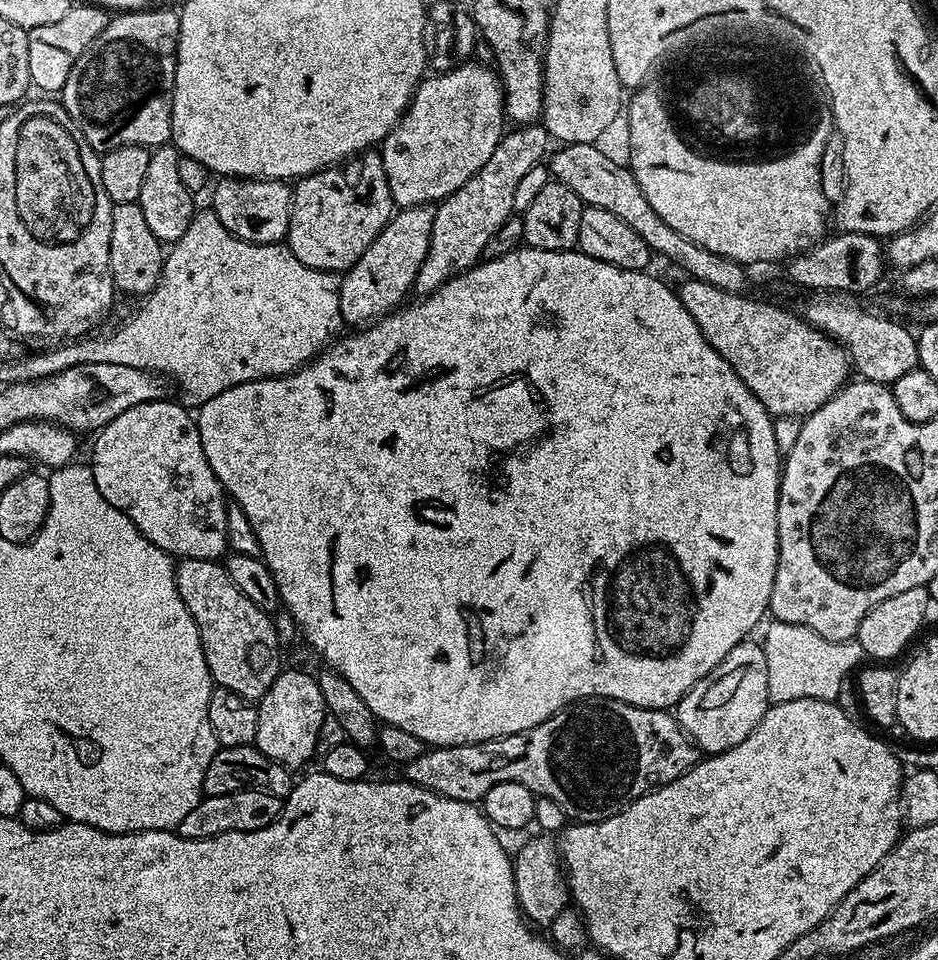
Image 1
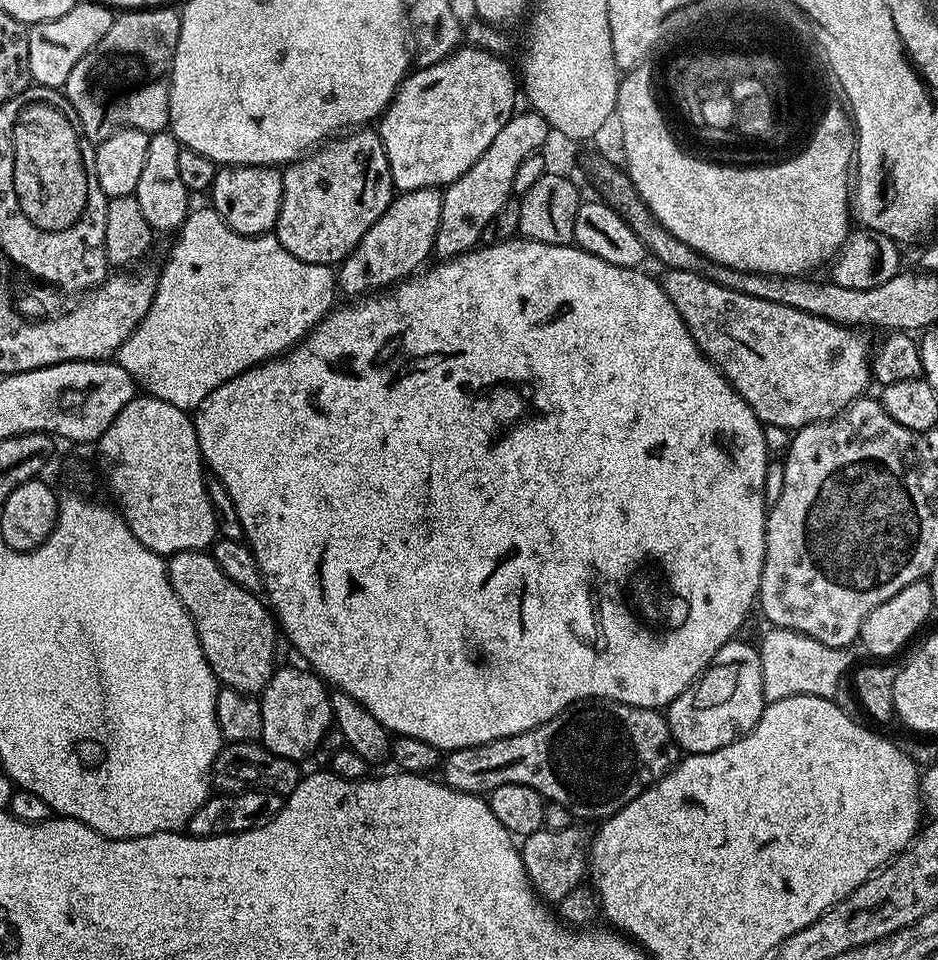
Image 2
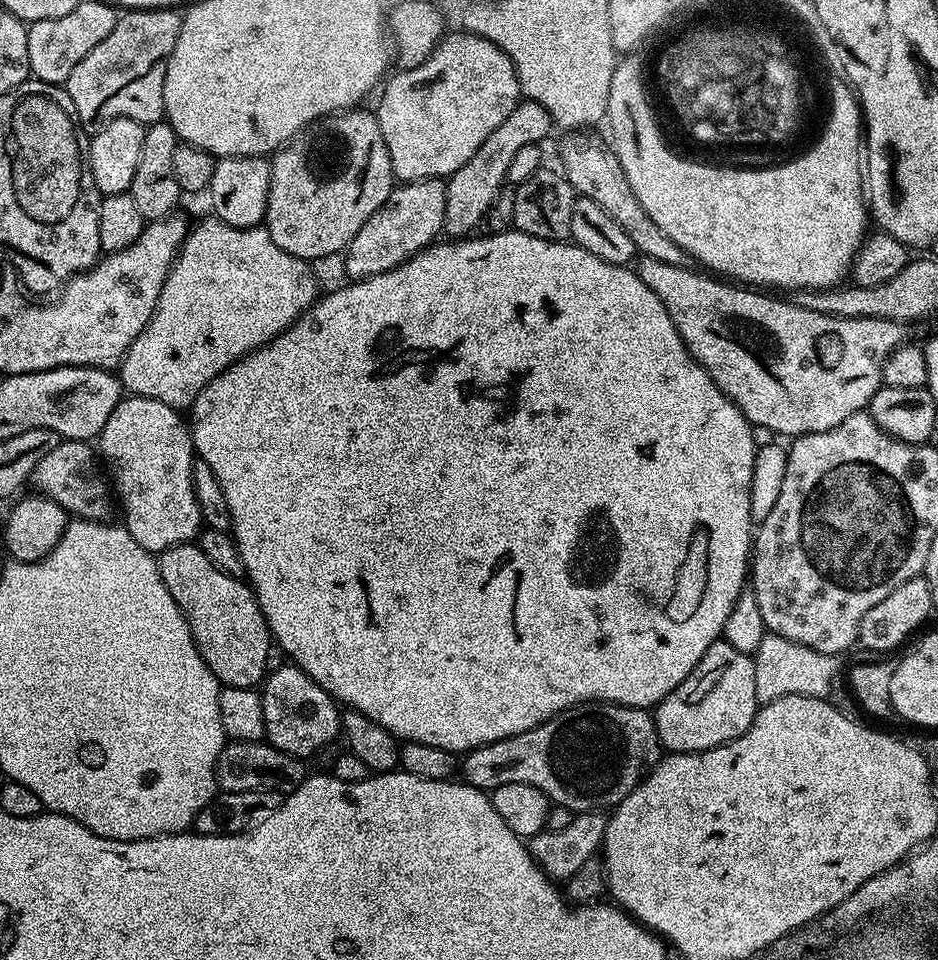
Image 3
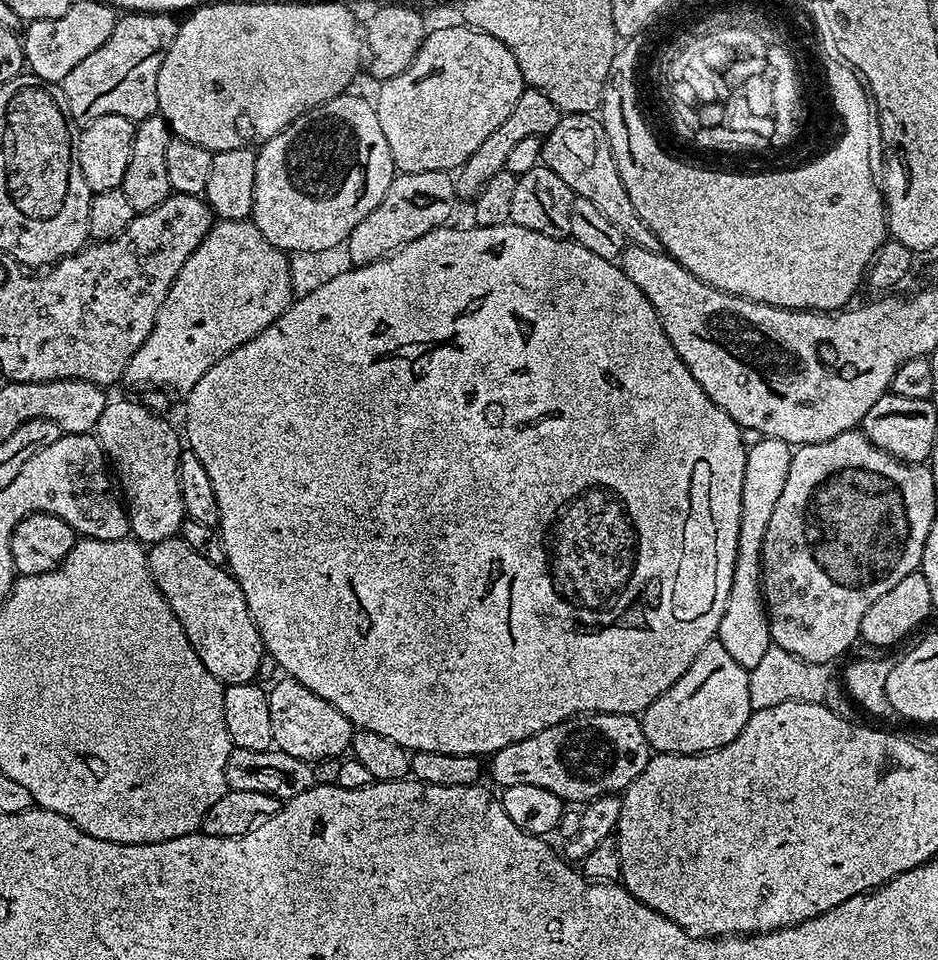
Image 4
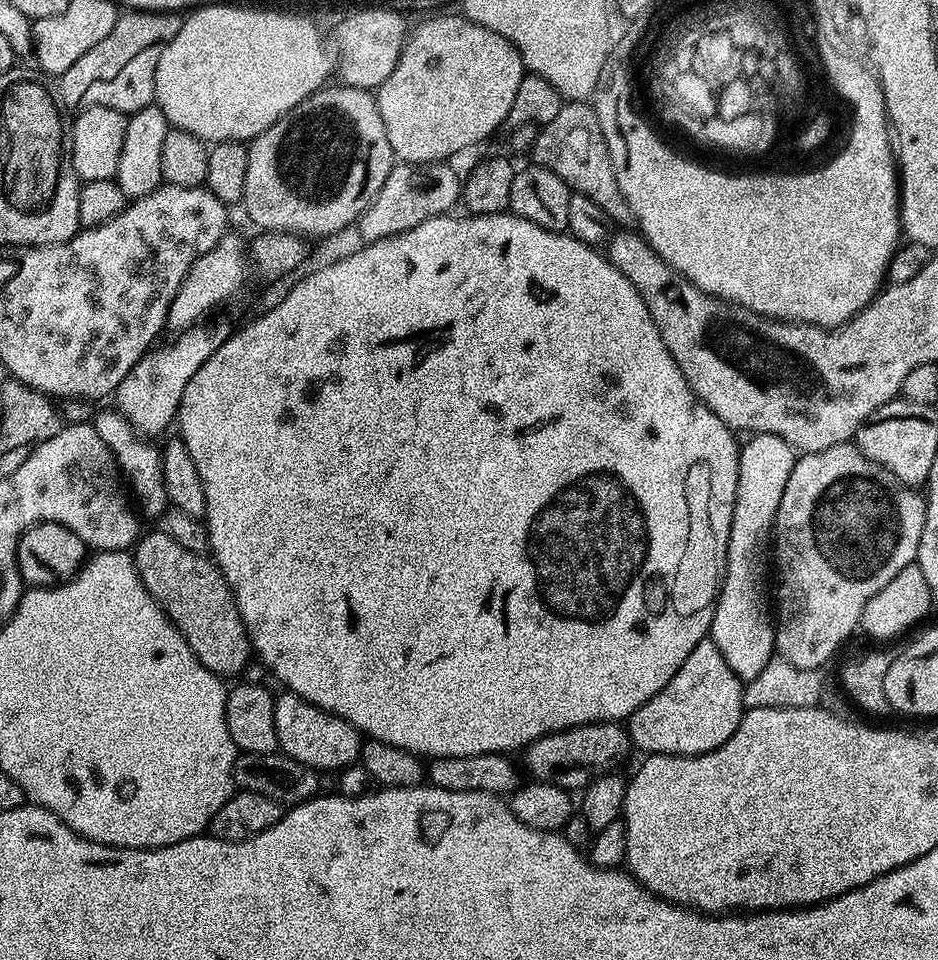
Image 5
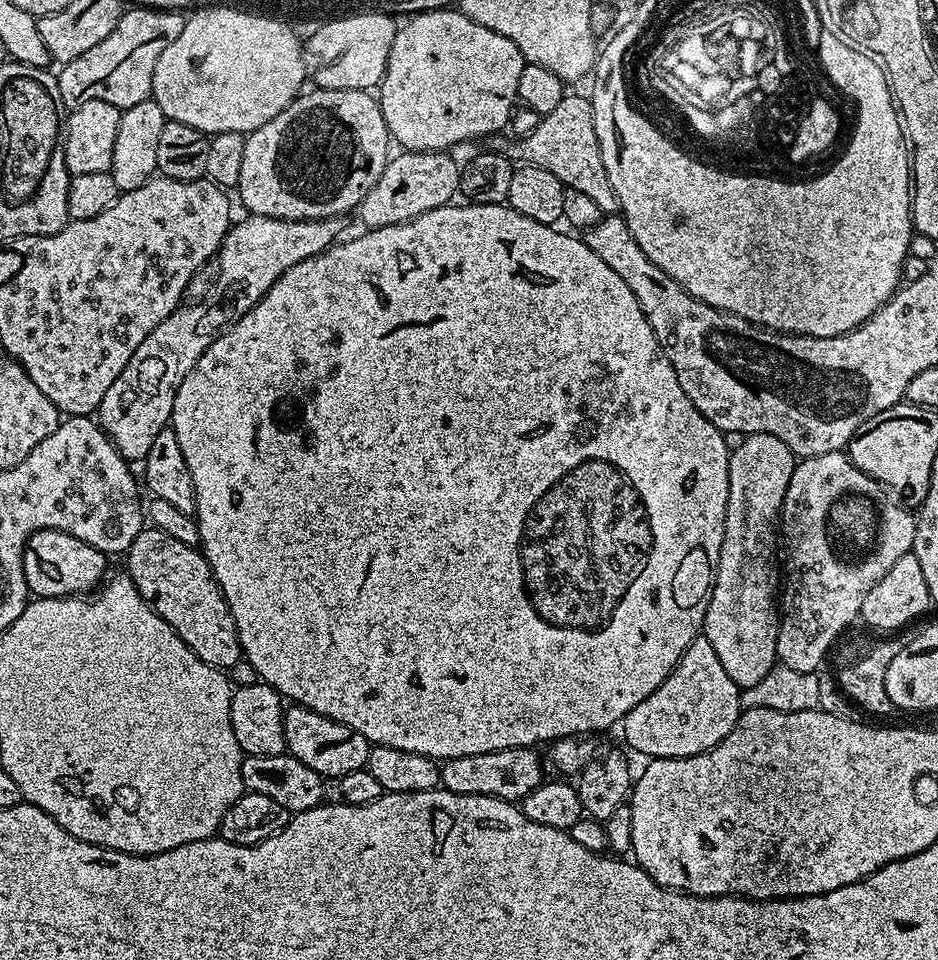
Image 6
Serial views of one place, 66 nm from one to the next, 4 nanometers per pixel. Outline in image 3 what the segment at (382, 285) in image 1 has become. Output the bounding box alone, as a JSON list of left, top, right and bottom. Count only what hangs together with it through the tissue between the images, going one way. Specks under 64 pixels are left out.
[343,180,446,281]

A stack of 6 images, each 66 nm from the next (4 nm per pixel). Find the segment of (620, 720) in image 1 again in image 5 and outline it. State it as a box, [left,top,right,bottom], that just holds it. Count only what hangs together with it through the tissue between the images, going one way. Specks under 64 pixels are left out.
[522,722,630,790]

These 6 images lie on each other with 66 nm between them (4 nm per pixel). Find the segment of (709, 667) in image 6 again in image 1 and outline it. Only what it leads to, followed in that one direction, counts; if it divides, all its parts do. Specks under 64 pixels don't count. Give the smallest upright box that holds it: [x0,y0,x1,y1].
[674,638,770,753]

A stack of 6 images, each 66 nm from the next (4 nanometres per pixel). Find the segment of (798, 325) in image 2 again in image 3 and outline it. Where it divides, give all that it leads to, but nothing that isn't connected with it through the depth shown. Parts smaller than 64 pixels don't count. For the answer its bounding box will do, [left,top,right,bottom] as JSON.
[639,256,906,438]

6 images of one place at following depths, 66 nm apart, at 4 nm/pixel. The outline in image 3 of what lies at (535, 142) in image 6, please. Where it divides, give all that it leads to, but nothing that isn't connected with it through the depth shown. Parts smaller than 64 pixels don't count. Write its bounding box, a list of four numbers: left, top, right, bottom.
[560,130,696,269]

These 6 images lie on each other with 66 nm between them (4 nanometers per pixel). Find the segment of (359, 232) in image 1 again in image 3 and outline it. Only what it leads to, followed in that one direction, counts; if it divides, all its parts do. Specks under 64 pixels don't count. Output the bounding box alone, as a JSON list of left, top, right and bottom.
[263,110,392,262]

